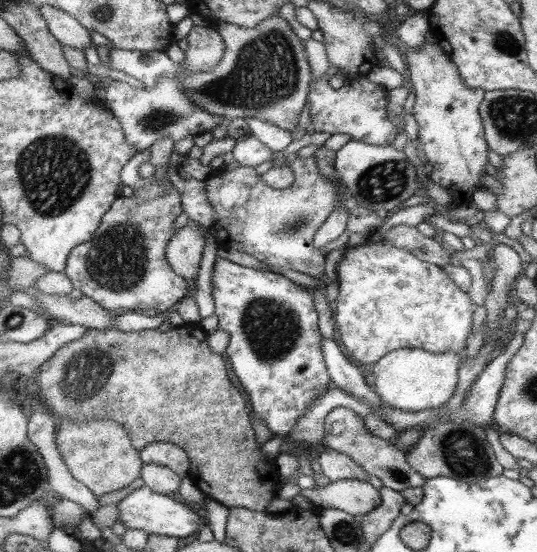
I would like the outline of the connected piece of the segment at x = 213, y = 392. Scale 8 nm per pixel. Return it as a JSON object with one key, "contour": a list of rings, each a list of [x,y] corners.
{"contour":[[[185,323],[183,326],[172,327],[168,331],[164,331],[164,333],[158,331],[158,329],[144,329],[138,332],[117,331],[113,328],[104,330],[89,329],[84,338],[62,345],[59,351],[56,351],[56,354],[39,368],[39,373],[34,378],[34,381],[38,384],[40,400],[52,410],[52,413],[58,419],[64,420],[64,418],[67,418],[72,420],[73,423],[88,418],[117,421],[129,436],[131,445],[138,451],[154,441],[165,441],[178,445],[184,449],[188,455],[188,461],[190,461],[188,476],[206,496],[218,501],[218,503],[225,505],[227,508],[245,507],[264,512],[268,503],[277,497],[277,492],[284,480],[278,473],[278,468],[276,468],[276,458],[270,458],[267,454],[264,454],[262,445],[258,445],[258,441],[256,441],[253,425],[250,421],[251,409],[248,407],[248,401],[244,399],[244,395],[234,387],[232,381],[228,378],[226,356],[212,351],[210,344],[208,344],[208,339],[209,335],[203,331],[199,323]]]}

